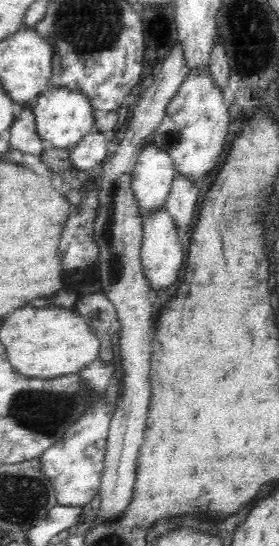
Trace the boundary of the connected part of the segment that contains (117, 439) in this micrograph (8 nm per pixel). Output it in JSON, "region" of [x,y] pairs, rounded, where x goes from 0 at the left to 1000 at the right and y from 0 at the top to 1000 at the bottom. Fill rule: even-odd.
{"region":[[[634,84],[620,103],[606,103],[591,110],[577,132],[502,163],[487,179],[491,190],[470,205],[470,216],[441,242],[434,260],[405,271],[355,306],[369,308],[369,333],[362,333],[369,379],[348,396],[348,445],[362,452],[362,491],[355,491],[348,511],[362,518],[362,535],[419,559],[419,573],[441,592],[423,615],[434,641],[441,641],[441,667],[448,667],[448,681],[434,681],[448,687],[448,711],[441,729],[419,740],[398,769],[380,810],[376,861],[369,861],[358,892],[362,921],[344,943],[351,963],[384,963],[384,960],[412,960],[412,956],[441,952],[455,945],[462,923],[477,919],[491,839],[509,815],[527,740],[534,740],[534,722],[541,722],[520,692],[534,685],[534,645],[541,645],[534,626],[548,615],[556,588],[545,586],[548,577],[541,577],[541,531],[523,527],[505,502],[505,482],[495,478],[509,441],[509,408],[495,399],[495,388],[491,399],[477,399],[462,344],[466,319],[491,288],[505,284],[505,275],[541,264],[534,253],[577,231],[599,192],[627,178],[670,139],[663,115]]]}

